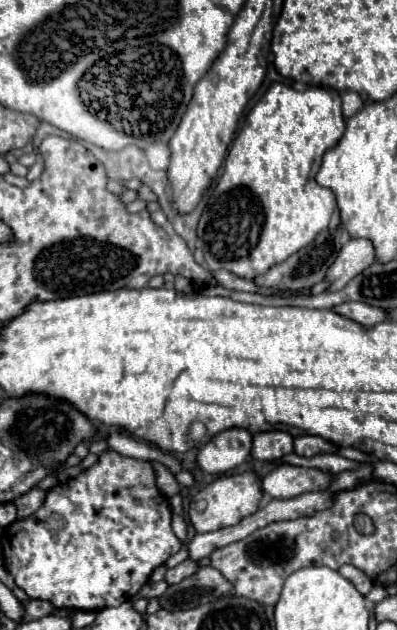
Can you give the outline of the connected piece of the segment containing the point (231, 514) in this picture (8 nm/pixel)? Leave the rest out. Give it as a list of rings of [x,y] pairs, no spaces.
[[[256,471],[222,475],[192,497],[192,501],[190,501],[190,521],[192,521],[192,525],[196,527],[198,533],[216,531],[218,527],[230,527],[230,525],[236,525],[242,517],[248,517],[250,513],[256,513],[260,503],[262,503],[262,497],[264,497],[262,483],[260,483],[260,477],[256,475]]]

